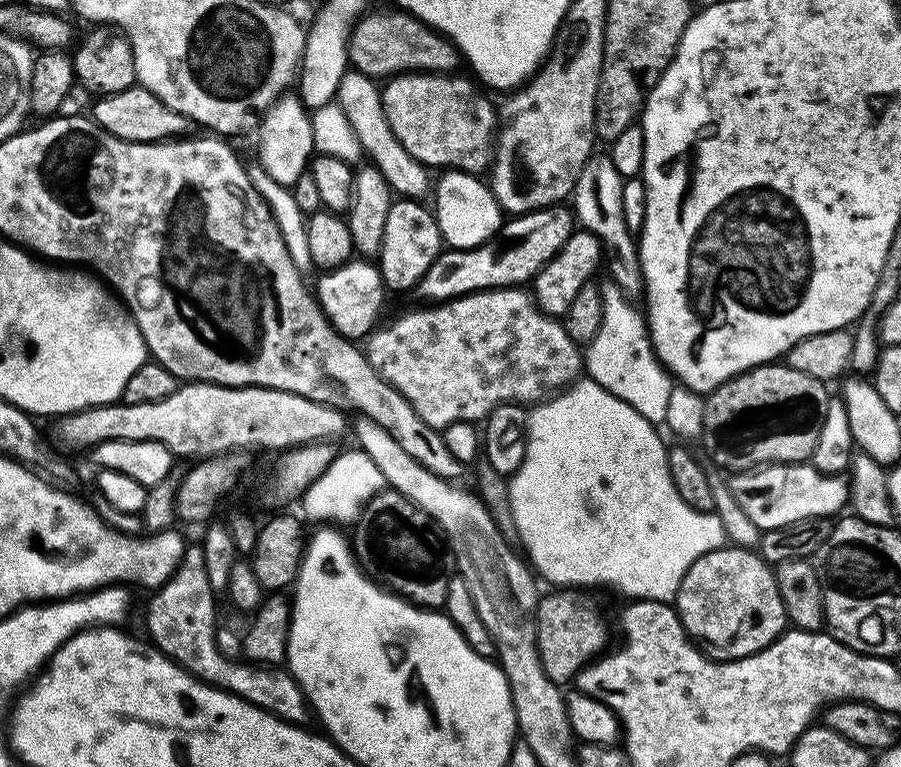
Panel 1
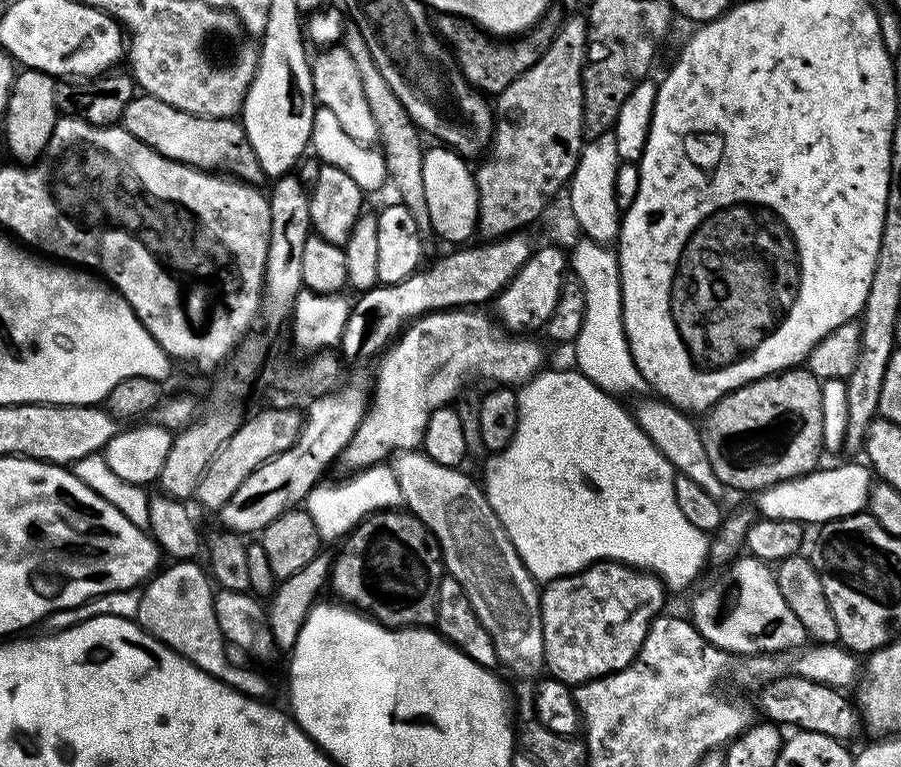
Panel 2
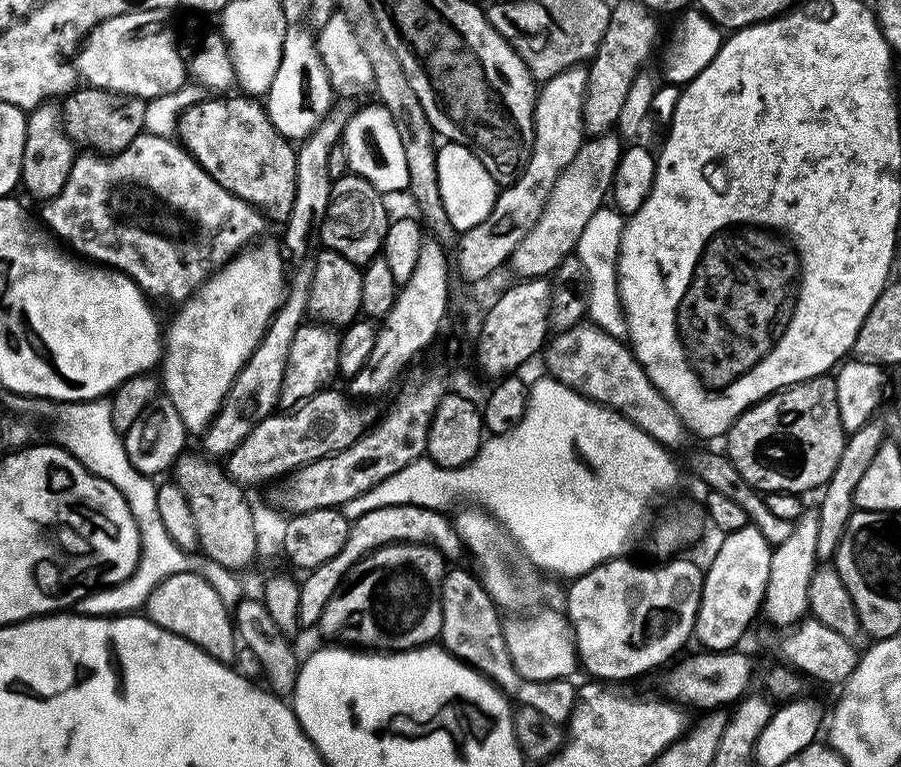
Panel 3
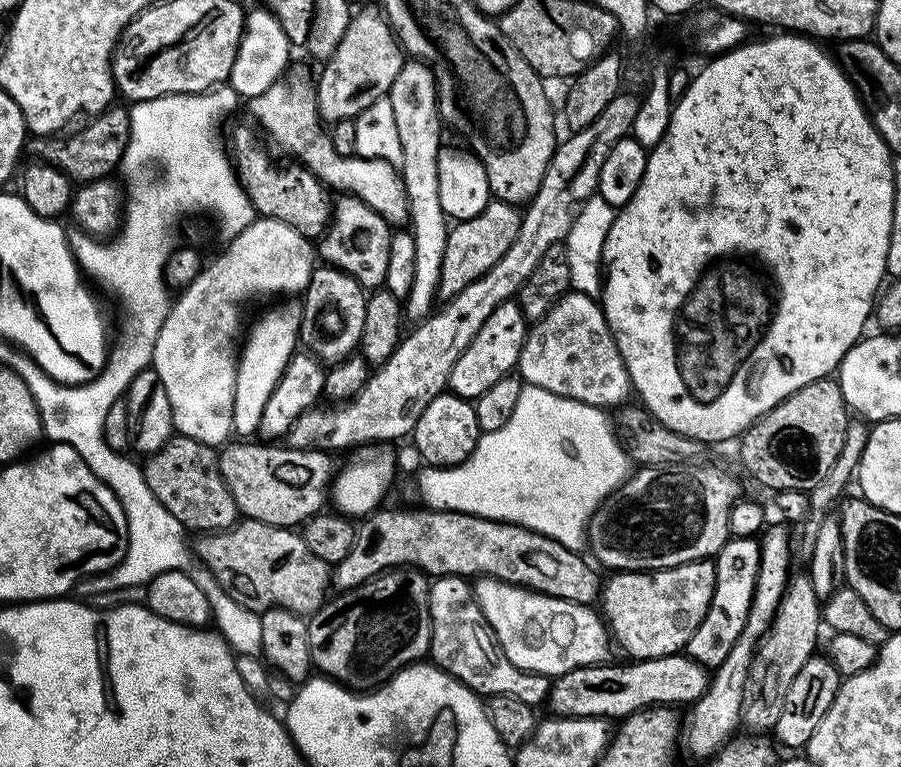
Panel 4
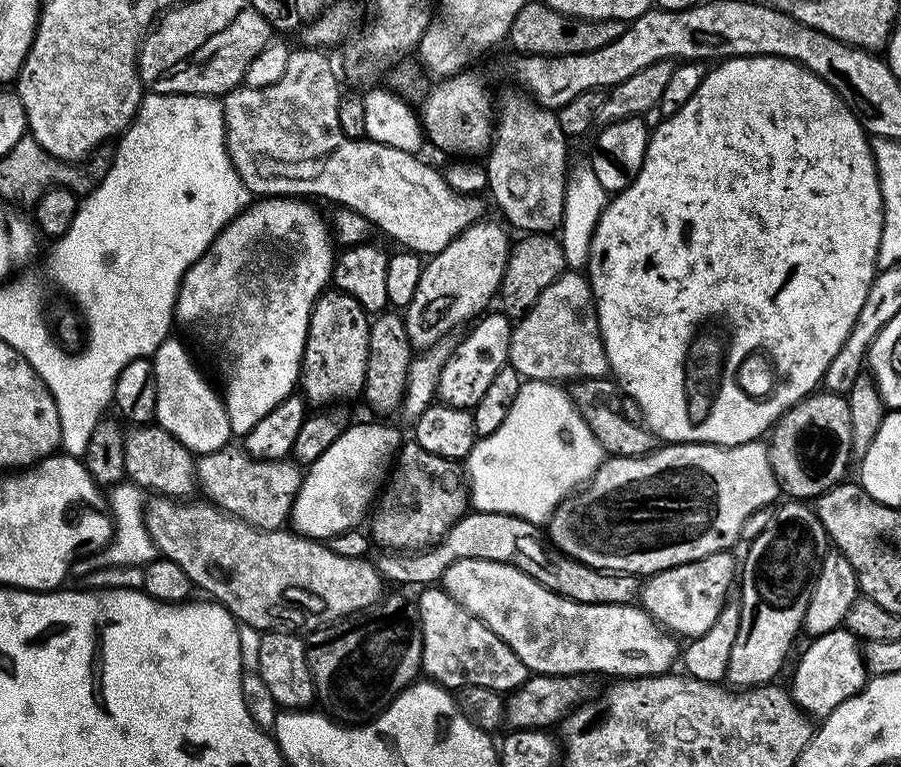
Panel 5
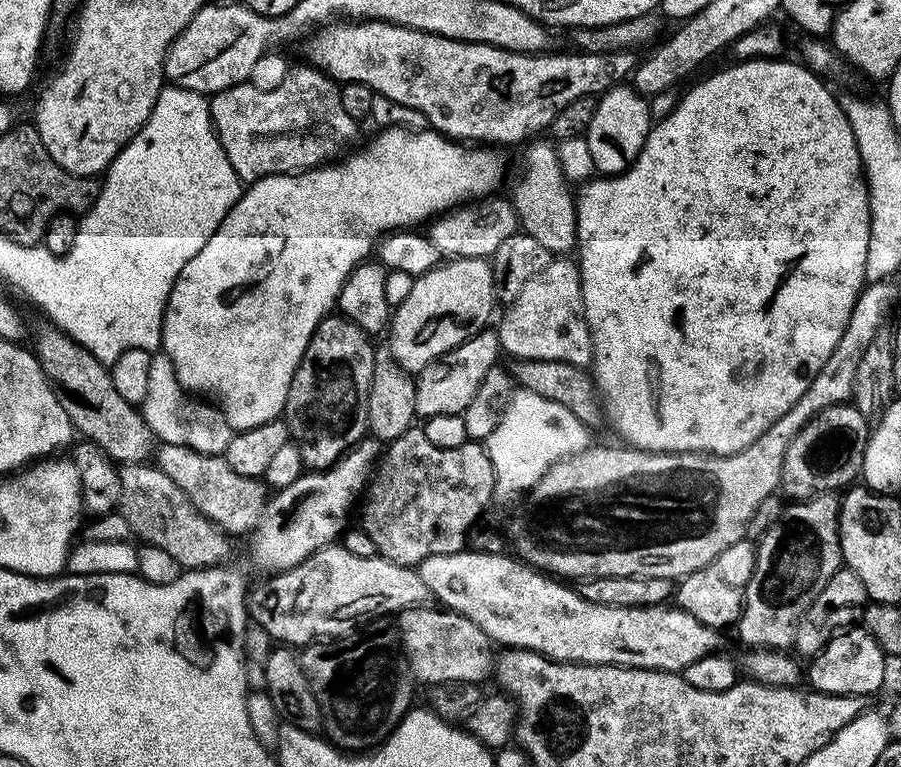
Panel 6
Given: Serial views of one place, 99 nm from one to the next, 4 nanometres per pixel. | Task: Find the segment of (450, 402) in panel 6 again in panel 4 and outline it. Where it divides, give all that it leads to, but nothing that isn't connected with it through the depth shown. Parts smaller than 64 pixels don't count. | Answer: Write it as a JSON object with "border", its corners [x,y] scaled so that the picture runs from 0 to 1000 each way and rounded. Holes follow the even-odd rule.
{"border":[[[572,392],[553,399],[548,408],[535,422],[535,429],[504,475],[497,494],[498,510],[506,516],[527,522],[548,503],[554,493],[565,489],[575,476],[586,432],[586,419]]]}

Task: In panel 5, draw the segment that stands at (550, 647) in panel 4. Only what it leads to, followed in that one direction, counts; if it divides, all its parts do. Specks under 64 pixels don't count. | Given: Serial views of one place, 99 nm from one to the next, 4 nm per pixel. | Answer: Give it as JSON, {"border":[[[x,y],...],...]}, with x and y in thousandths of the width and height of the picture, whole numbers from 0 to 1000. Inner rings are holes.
{"border":[[[513,728],[493,744],[491,765],[522,801],[526,801],[579,863],[587,877],[600,881],[642,881],[655,876],[671,876],[678,884],[705,884],[707,881],[735,881],[743,875],[746,864],[751,864],[757,845],[751,831],[734,819],[714,791],[700,787],[643,787],[633,780],[624,780],[606,764],[602,764],[588,748],[566,738],[562,733],[544,733],[535,728]]]}

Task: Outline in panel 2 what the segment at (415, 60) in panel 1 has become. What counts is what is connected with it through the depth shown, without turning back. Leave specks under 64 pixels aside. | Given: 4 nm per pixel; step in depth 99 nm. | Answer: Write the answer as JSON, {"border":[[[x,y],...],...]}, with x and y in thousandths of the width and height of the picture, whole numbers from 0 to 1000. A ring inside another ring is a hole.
{"border":[[[614,8],[600,22],[600,27],[587,37],[586,42],[576,50],[563,53],[557,61],[550,60],[538,43],[527,33],[519,30],[514,22],[497,17],[483,17],[479,27],[483,40],[502,60],[504,76],[511,95],[528,115],[544,123],[555,124],[570,102],[580,96],[588,86],[597,81],[597,76],[609,63],[610,55],[617,47],[625,31],[628,16],[620,8]]]}

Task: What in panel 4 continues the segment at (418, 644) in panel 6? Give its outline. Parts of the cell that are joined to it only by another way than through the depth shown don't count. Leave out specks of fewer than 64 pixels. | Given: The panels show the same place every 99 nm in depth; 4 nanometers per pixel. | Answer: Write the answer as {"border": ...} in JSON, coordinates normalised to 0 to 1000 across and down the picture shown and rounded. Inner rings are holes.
{"border":[[[486,751],[478,757],[477,806],[479,807],[478,864],[493,876],[498,876],[529,907],[543,910],[550,906],[569,907],[592,920],[603,919],[608,910],[609,883],[580,876],[557,847],[550,834],[539,801],[528,784],[525,763],[513,751]]]}

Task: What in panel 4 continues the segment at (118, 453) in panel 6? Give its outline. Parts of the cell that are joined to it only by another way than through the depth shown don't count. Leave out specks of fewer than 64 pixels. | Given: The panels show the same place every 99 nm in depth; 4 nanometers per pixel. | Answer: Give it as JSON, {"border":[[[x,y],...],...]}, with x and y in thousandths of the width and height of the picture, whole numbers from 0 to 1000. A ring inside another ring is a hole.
{"border":[[[193,566],[161,602],[158,611],[164,636],[208,692],[231,696],[249,692],[263,682],[266,673],[263,657],[245,623],[243,593],[234,580]]]}

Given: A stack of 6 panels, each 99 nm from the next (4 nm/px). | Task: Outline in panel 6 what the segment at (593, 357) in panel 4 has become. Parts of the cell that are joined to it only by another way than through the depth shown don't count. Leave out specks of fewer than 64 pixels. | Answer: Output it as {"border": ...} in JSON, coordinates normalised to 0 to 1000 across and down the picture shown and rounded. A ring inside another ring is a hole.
{"border":[[[615,336],[583,377],[560,409],[552,435],[556,455],[569,468],[626,471],[651,478],[658,464],[657,433],[649,415],[643,346],[633,336]]]}

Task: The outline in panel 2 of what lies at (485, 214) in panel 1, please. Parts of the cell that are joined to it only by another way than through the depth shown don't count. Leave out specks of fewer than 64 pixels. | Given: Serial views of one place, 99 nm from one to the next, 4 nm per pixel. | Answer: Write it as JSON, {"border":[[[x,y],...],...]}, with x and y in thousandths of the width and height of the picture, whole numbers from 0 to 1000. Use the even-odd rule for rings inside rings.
{"border":[[[479,193],[469,199],[467,211],[467,224],[464,233],[464,241],[471,249],[472,266],[477,279],[477,289],[479,291],[481,304],[485,309],[487,306],[493,313],[498,313],[502,321],[511,321],[526,308],[526,299],[531,292],[528,271],[533,266],[533,254],[528,246],[528,232],[525,220],[519,220],[519,214],[506,198],[501,198],[497,193]]]}

